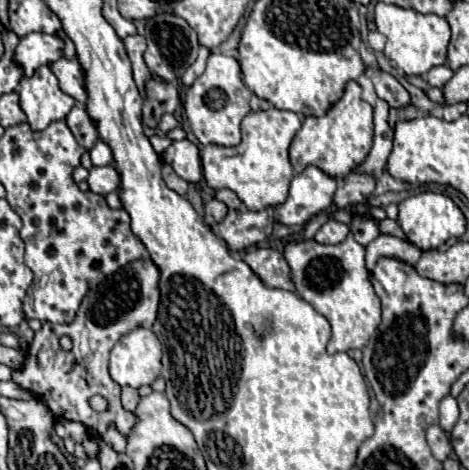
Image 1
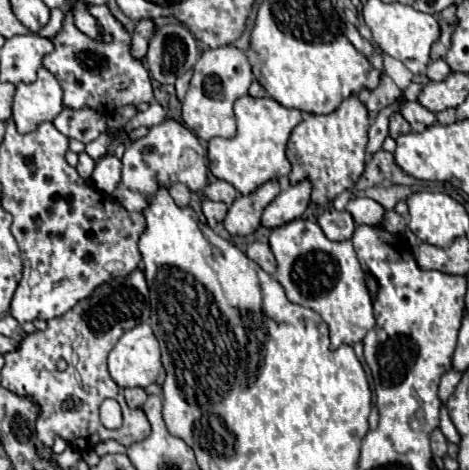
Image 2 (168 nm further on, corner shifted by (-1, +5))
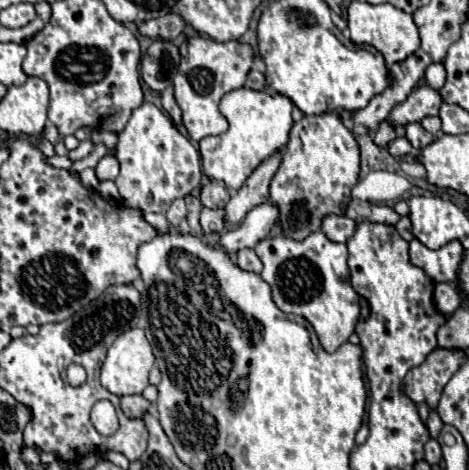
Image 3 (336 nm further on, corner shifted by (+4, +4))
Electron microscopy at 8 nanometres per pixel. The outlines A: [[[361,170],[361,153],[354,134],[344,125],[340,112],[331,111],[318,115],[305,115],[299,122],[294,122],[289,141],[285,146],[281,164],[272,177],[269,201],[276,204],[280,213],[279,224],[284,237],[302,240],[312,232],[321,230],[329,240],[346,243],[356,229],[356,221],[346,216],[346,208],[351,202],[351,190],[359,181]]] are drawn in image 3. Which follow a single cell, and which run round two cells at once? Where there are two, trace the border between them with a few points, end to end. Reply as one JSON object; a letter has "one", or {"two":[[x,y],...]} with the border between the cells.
{"A":{"two":[[345,213],[328,213],[321,220],[321,228]]}}

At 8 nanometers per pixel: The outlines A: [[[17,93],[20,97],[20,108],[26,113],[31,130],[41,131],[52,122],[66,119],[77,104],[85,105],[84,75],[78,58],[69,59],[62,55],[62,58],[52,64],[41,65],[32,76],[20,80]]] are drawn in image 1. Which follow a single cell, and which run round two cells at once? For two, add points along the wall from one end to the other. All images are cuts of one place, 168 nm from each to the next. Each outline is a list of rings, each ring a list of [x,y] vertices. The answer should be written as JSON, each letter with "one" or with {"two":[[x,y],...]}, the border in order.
{"A":{"two":[[49,65],[51,72],[58,81],[58,85],[78,103]]}}

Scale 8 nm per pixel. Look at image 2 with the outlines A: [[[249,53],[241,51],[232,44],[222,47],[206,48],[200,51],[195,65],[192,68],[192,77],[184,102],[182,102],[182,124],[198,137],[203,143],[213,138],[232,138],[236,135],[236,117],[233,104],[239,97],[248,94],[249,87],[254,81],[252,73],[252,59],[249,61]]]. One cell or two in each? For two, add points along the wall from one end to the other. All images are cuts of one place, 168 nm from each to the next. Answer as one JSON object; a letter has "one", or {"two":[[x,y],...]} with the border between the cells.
{"A":"one"}

